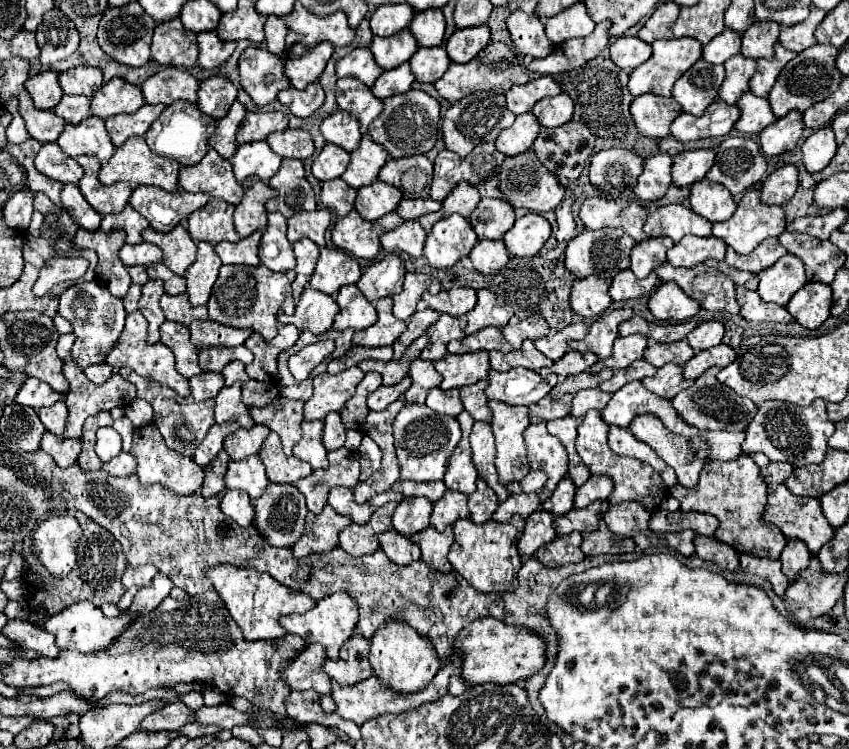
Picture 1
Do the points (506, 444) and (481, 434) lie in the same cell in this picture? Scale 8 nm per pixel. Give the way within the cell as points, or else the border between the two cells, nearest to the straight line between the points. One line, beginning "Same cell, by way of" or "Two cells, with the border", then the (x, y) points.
Two cells, with the border (491, 423), (497, 449), (495, 464), (497, 467), (498, 479), (500, 480), (501, 484), (504, 484), (506, 486)

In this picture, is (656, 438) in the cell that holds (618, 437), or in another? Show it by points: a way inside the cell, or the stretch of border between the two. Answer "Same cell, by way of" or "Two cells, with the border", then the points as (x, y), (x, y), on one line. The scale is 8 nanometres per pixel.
Two cells, with the border (628, 428), (637, 440), (640, 440), (642, 443), (648, 444), (671, 468), (673, 468), (678, 483)

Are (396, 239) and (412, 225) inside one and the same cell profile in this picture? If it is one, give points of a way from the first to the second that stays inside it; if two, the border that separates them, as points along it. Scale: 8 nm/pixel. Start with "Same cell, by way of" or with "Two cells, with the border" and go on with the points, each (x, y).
Same cell, by way of (402, 231)

